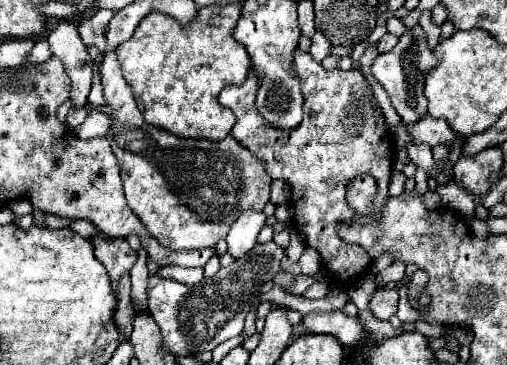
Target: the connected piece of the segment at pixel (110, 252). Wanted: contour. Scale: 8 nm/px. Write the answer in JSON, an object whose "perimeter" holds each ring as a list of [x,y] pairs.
{"perimeter":[[[92,234],[88,240],[94,248],[94,256],[106,266],[106,272],[110,276],[110,288],[118,298],[120,278],[130,272],[138,260],[136,250],[130,248],[126,238],[106,238],[102,234]]]}

